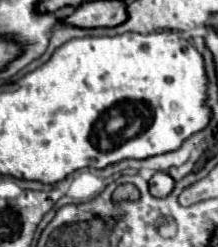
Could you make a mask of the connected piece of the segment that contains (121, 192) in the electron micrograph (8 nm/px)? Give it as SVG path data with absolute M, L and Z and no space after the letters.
M120 184L114 192L114 198L116 200L138 200L140 194L138 194L138 188L132 186L132 184Z

